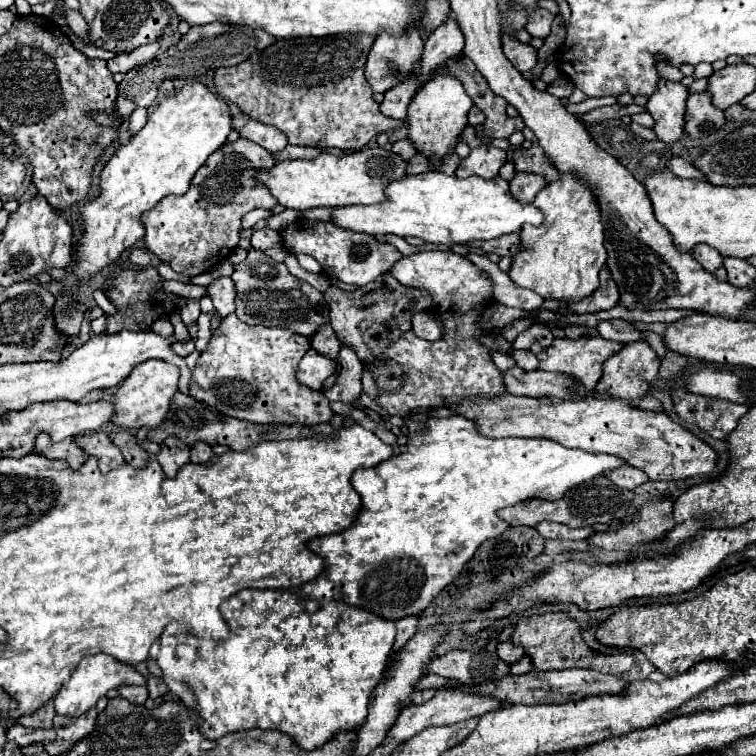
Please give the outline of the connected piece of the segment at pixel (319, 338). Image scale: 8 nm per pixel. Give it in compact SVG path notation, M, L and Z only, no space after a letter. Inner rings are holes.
M329 323L319 325L317 333L315 333L313 339L311 339L311 347L313 347L313 349L317 349L317 351L323 353L323 355L331 355L333 359L337 359L339 345L341 345L341 343L339 343L339 339L337 339L337 335L335 335L335 331L333 331L333 327L331 327Z

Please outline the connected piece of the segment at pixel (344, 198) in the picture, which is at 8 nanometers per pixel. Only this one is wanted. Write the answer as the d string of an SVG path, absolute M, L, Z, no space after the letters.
M367 147L349 155L321 153L315 159L279 161L275 167L257 179L269 187L271 195L289 209L305 211L313 207L347 207L347 205L375 205L387 201L387 185L407 175L407 161L389 147Z

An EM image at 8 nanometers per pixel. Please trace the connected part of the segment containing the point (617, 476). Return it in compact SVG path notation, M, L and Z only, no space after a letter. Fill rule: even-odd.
M625 465L625 467L619 467L617 471L607 471L605 473L609 479L613 479L615 485L623 487L623 489L635 489L643 483L649 481L649 477L645 475L645 471L637 469L637 467L631 467L631 465Z

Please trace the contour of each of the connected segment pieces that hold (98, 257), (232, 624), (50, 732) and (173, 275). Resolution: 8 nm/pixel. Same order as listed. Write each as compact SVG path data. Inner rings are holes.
M189 83L173 97L167 97L159 103L159 107L149 115L145 127L131 139L131 143L117 149L111 161L105 165L101 173L101 195L95 201L89 201L81 207L81 215L85 221L85 235L79 241L77 249L77 265L73 271L87 279L93 273L101 271L105 265L113 263L121 251L133 247L133 243L145 235L145 225L141 223L141 215L153 209L167 195L183 195L189 189L189 183L197 169L205 163L205 159L221 147L229 133L233 131L233 113L231 107L215 95L205 83Z
M243 589L237 595L229 597L225 603L221 603L221 613L223 613L223 617L225 617L225 621L229 623L229 629L231 629L229 639L223 639L223 641L199 639L195 635L189 635L181 623L173 621L161 633L161 649L159 649L159 657L157 657L157 665L163 671L163 681L165 681L167 689L175 697L179 697L179 701L183 701L185 705L191 705L203 717L201 733L205 735L205 739L219 739L227 733L259 727L259 729L283 731L289 737L293 737L303 749L317 749L317 747L325 745L327 741L331 741L339 731L353 731L359 725L363 725L363 721L367 717L367 707L369 707L371 693L383 677L383 671L387 667L393 643L395 643L395 635L397 635L395 621L381 619L379 615L375 615L371 611L365 611L361 607L355 607L355 605L349 605L349 603L343 603L343 601L333 601L333 603L317 607L317 605L307 603L305 599L301 599L295 591L287 591L287 589Z
M15 723L9 731L7 731L7 739L15 741L19 747L25 745L33 745L33 743L43 743L43 741L51 741L55 737L55 729L33 729L33 727L23 727L19 723Z
M161 263L159 267L159 273L163 275L163 279L175 279L175 281L183 281L183 283L189 283L191 281L191 277L185 277L185 275L181 275L181 273L177 273L171 265L167 265L167 263Z

